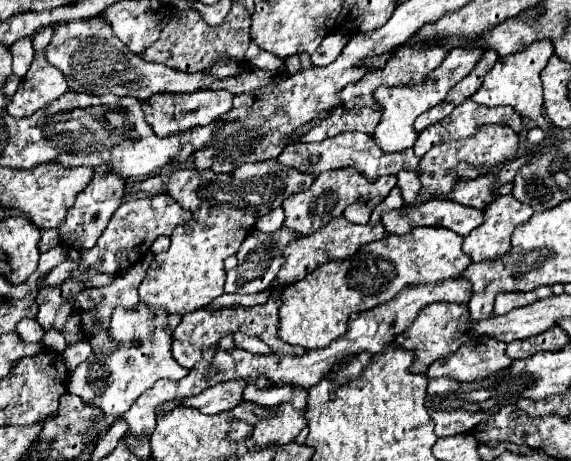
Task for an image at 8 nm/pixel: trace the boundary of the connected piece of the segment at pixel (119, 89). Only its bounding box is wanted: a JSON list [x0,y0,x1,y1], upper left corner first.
[46,18,272,100]

